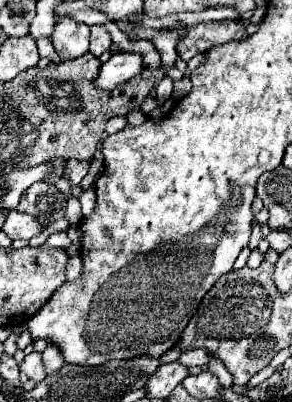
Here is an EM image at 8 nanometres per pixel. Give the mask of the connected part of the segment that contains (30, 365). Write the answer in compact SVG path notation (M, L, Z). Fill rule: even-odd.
M36 351L30 353L30 355L26 355L24 361L20 363L20 371L26 373L28 379L40 383L40 381L46 377L46 373L44 373L44 365L42 365L42 355L36 353Z

